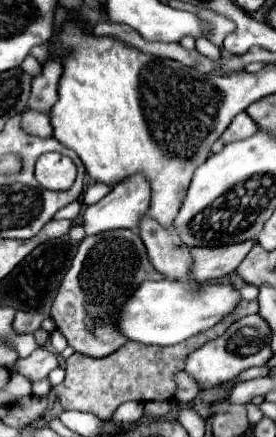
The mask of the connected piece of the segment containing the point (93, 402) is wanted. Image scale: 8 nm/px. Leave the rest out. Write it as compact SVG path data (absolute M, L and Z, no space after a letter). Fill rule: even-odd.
M242 300L240 306L230 312L228 316L224 316L224 320L220 320L220 324L208 328L208 332L200 332L192 338L188 338L186 342L168 346L168 348L158 348L158 346L144 346L144 344L136 344L136 342L126 342L124 346L120 346L116 352L112 352L106 358L86 358L82 354L72 354L66 360L66 378L62 384L54 386L54 394L58 398L58 402L62 404L64 410L77 410L82 412L91 412L98 418L110 418L112 412L128 402L128 400L136 400L136 402L162 402L162 400L172 400L176 394L176 382L174 382L174 372L158 372L158 370L150 370L150 368L142 368L142 366L174 366L174 370L184 370L184 360L190 356L190 352L198 350L200 346L204 346L206 342L218 338L224 334L224 330L228 330L228 326L248 314L256 314L258 312L258 302L246 302Z

